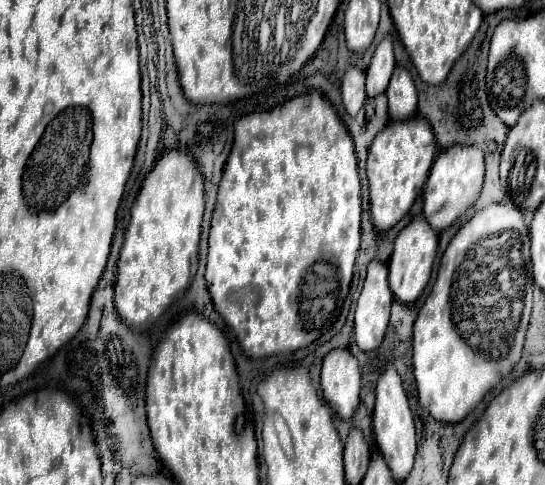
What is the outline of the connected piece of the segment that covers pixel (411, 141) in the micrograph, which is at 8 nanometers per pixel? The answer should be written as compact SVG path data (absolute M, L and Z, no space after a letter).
M422 117L408 121L390 121L374 139L368 151L366 175L370 181L370 213L378 231L392 229L412 207L422 191L436 157L432 127Z

